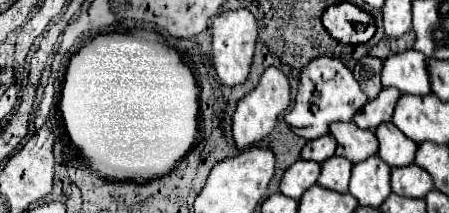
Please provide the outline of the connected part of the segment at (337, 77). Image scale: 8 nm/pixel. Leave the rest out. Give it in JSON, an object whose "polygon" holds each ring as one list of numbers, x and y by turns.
{"polygon":[[317,57,309,65,303,67,299,75,299,91,293,109,285,115,287,125,291,125,293,133,303,139,317,139,329,133,329,125,335,121,351,121,353,115,363,109,367,103,367,95,361,91,353,73,333,57]]}

